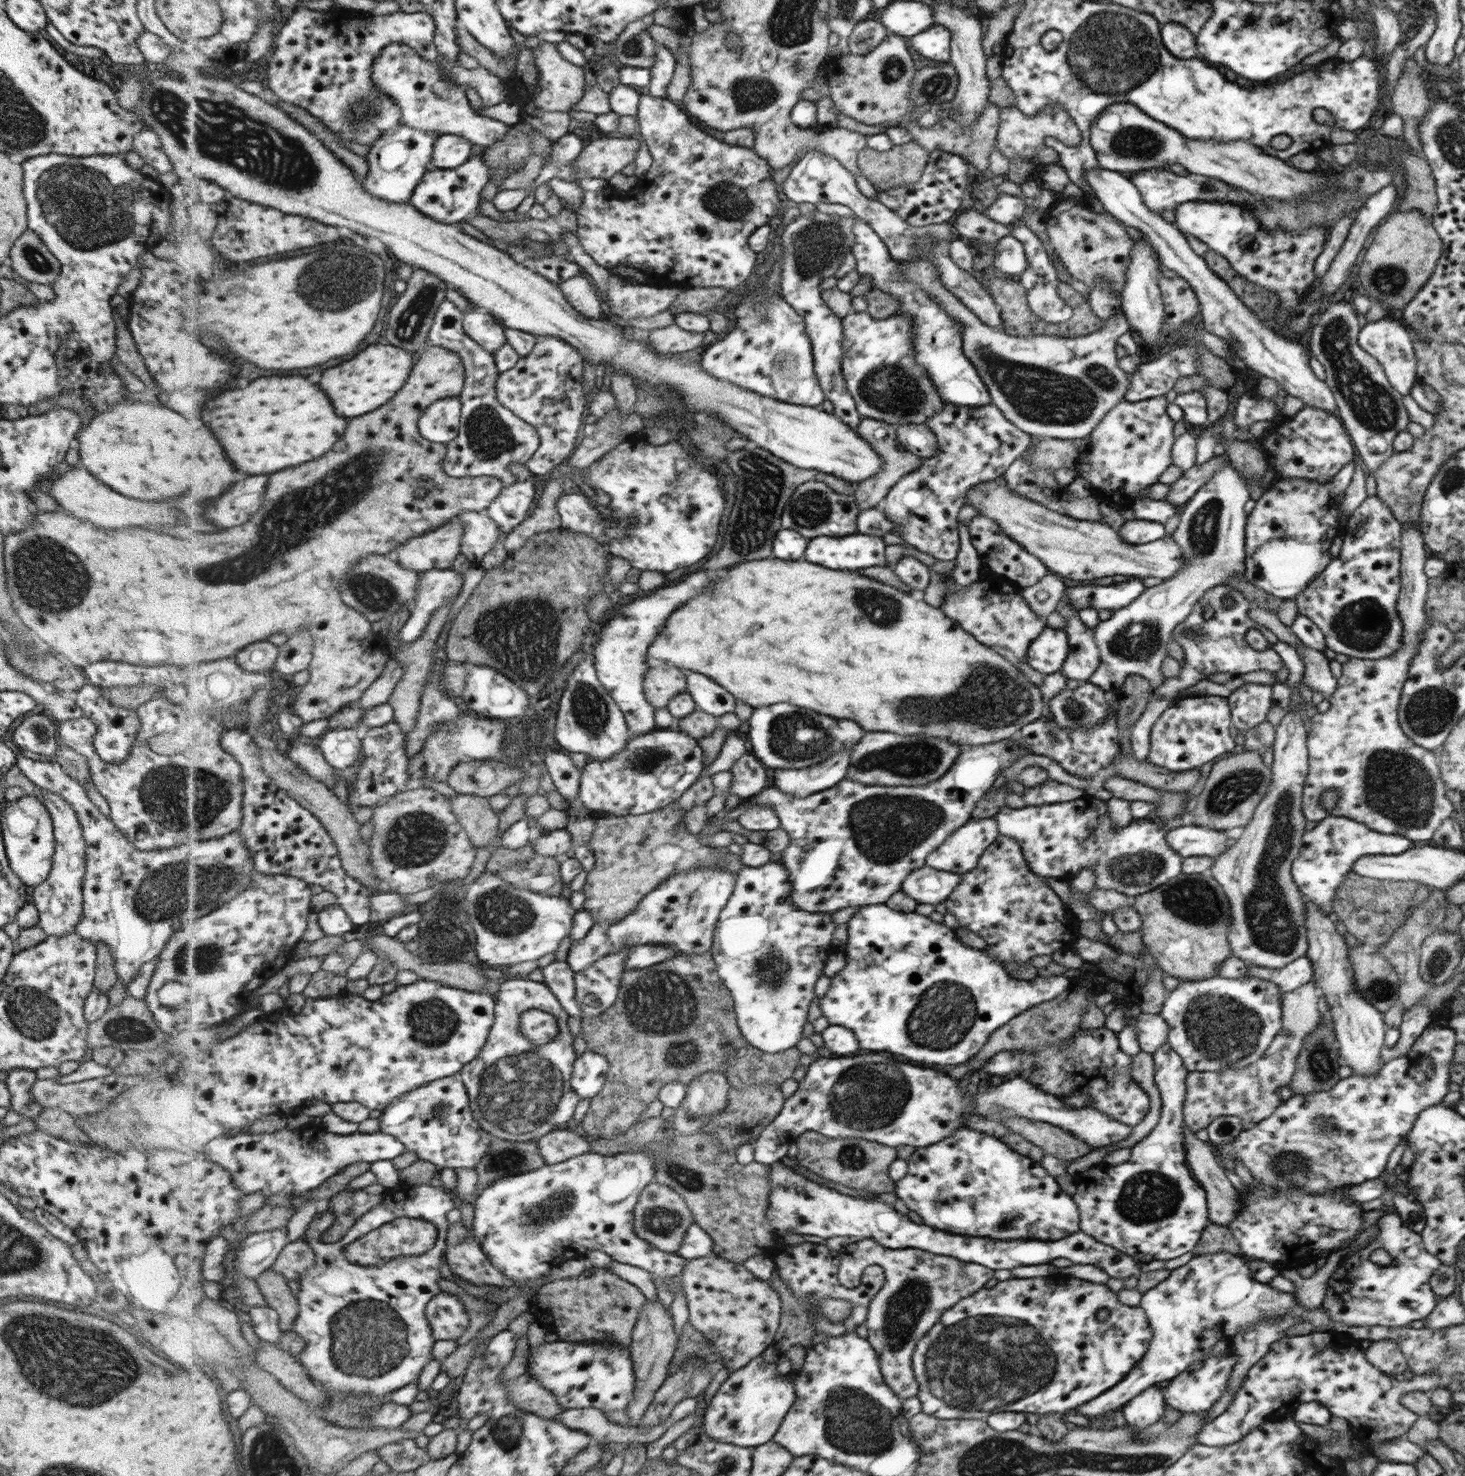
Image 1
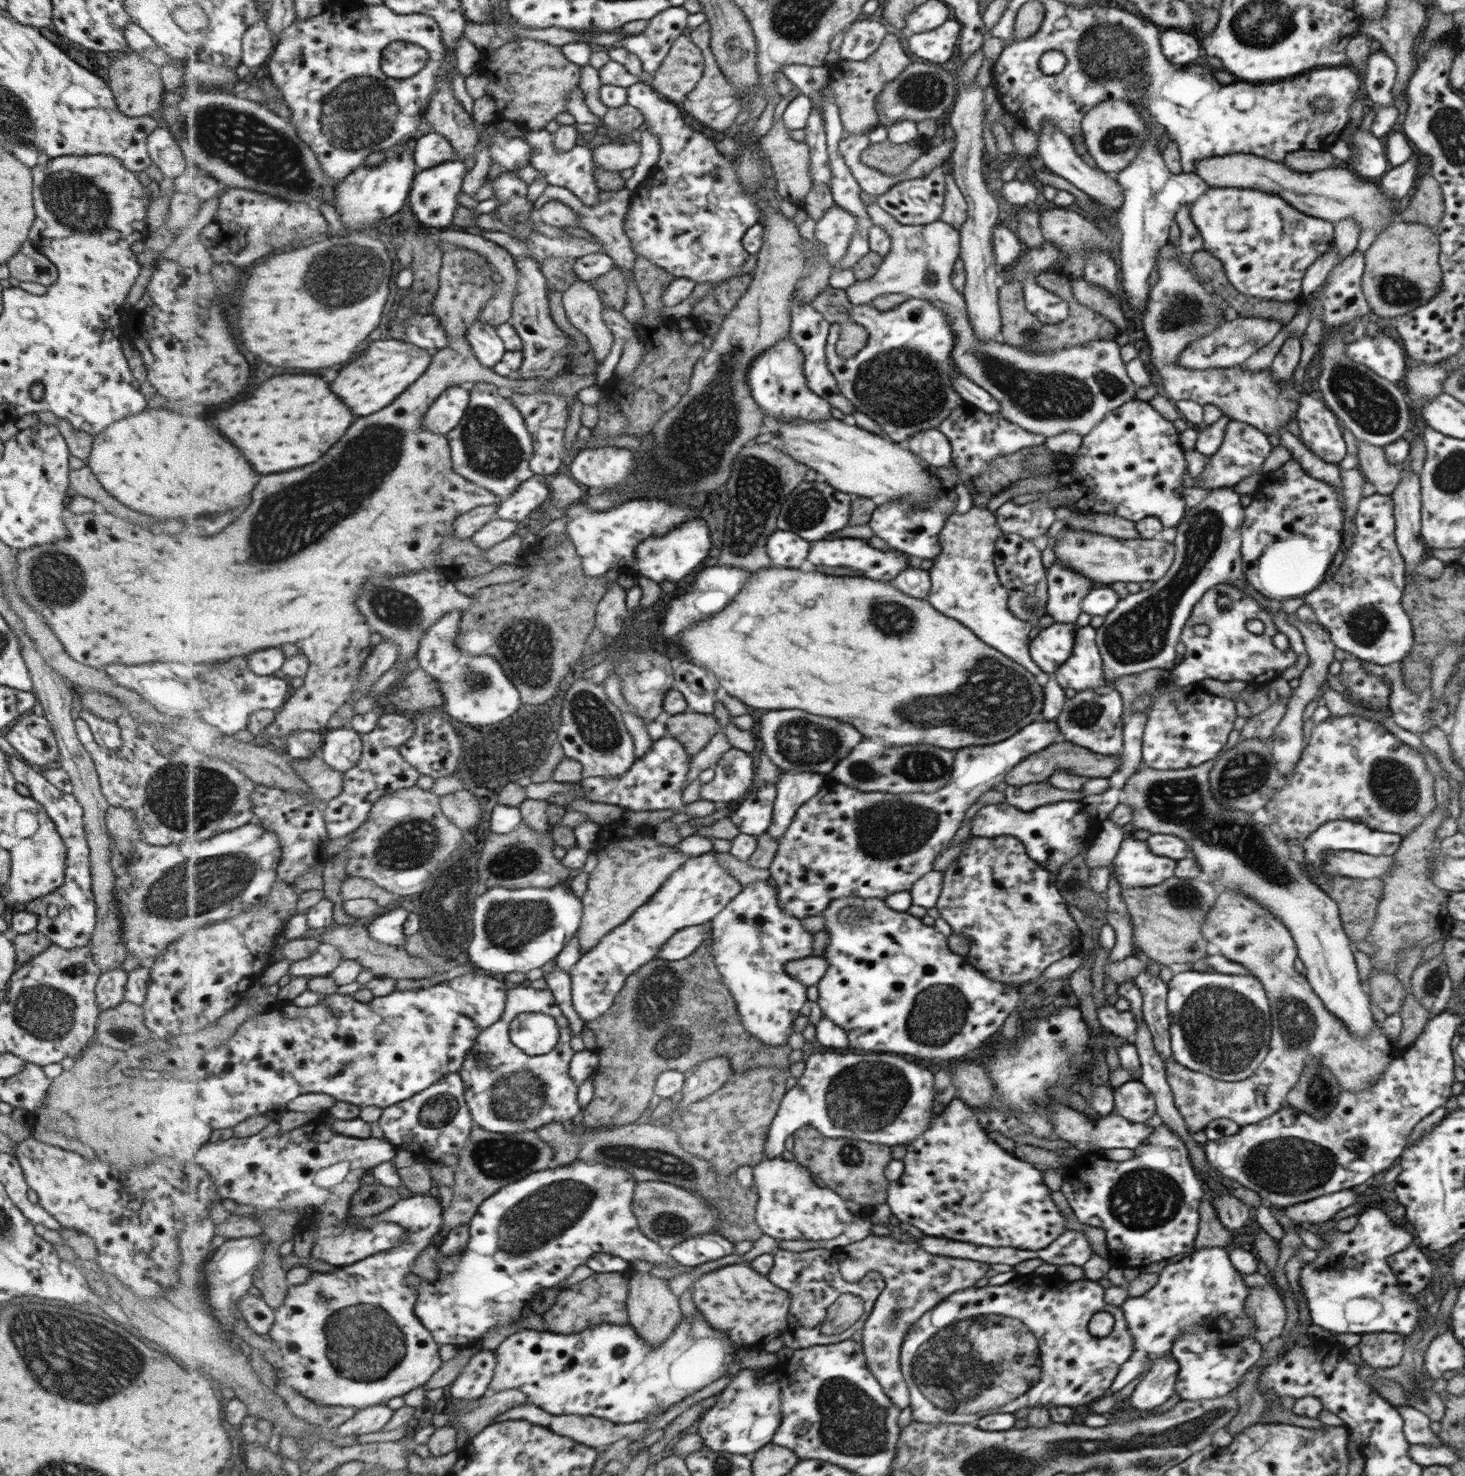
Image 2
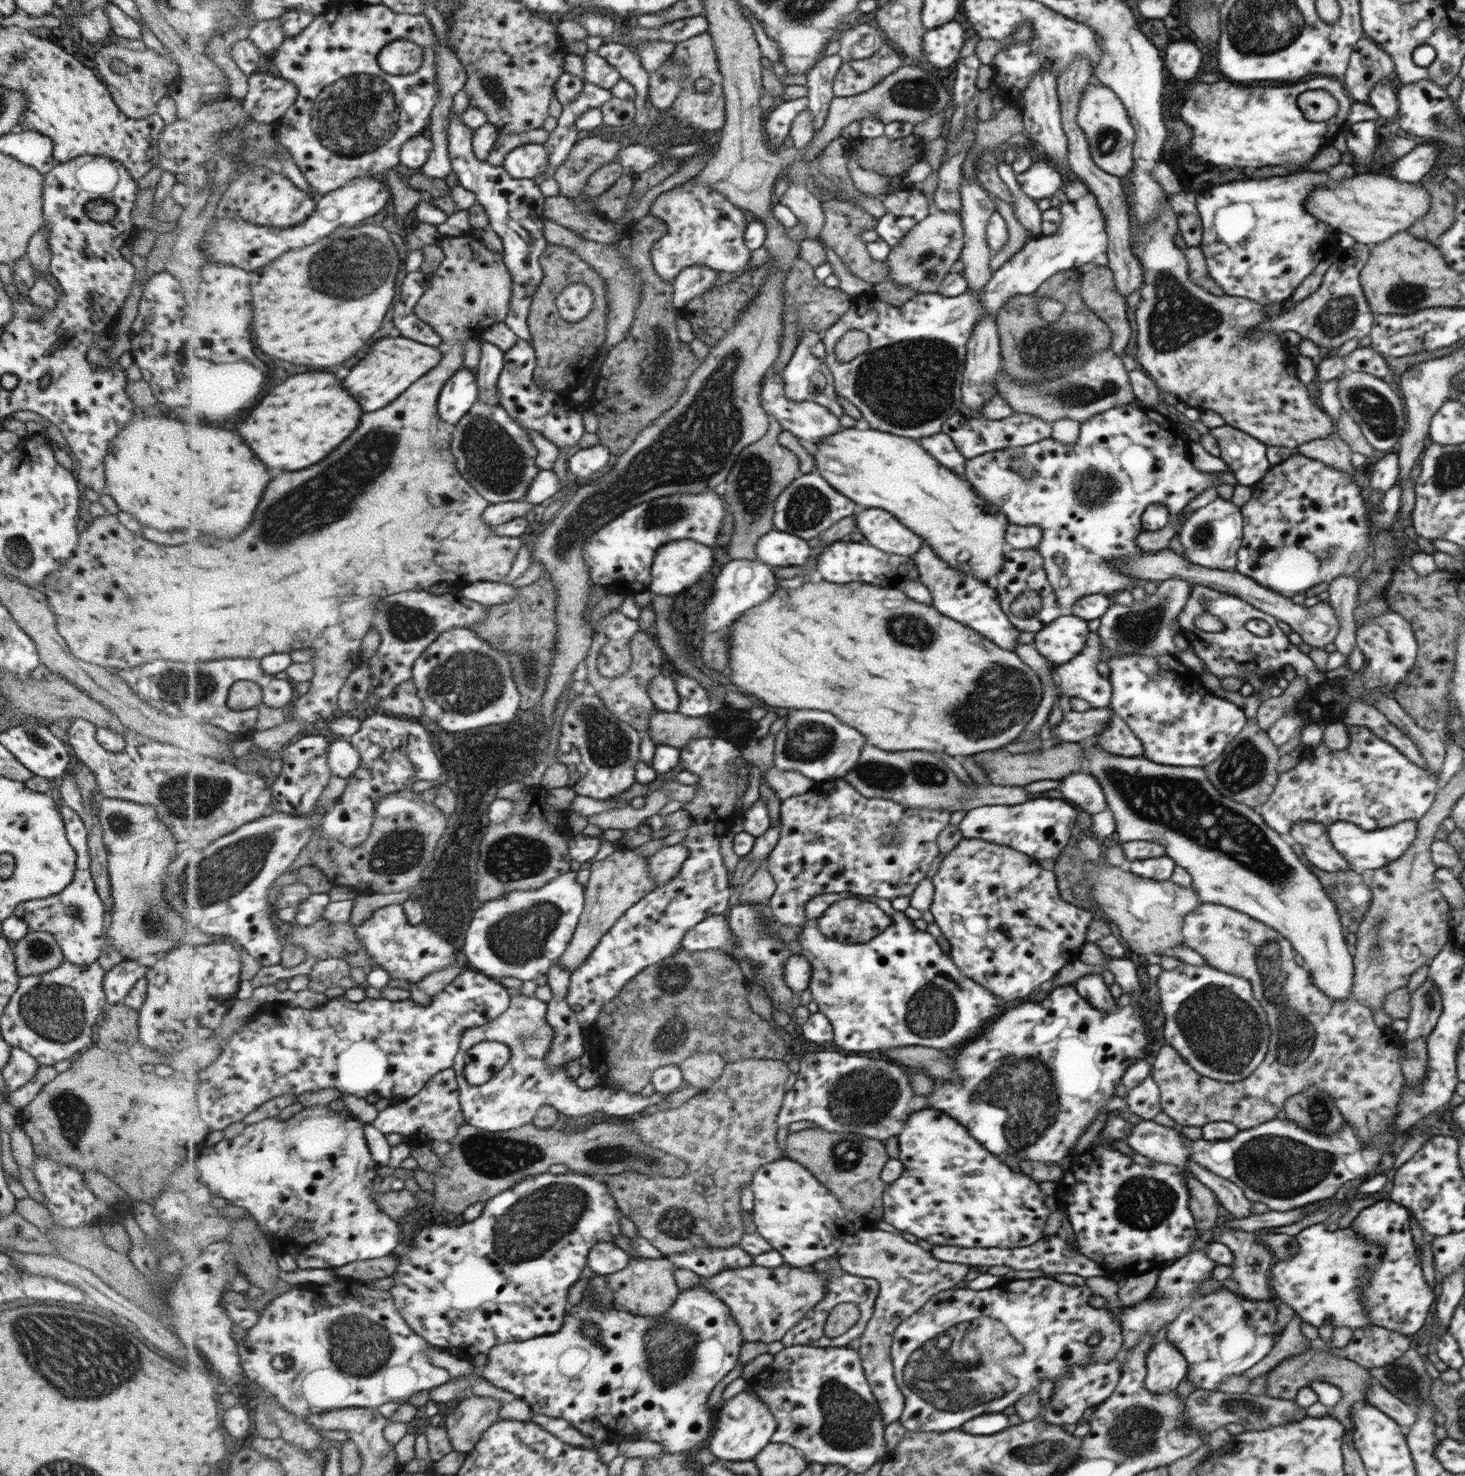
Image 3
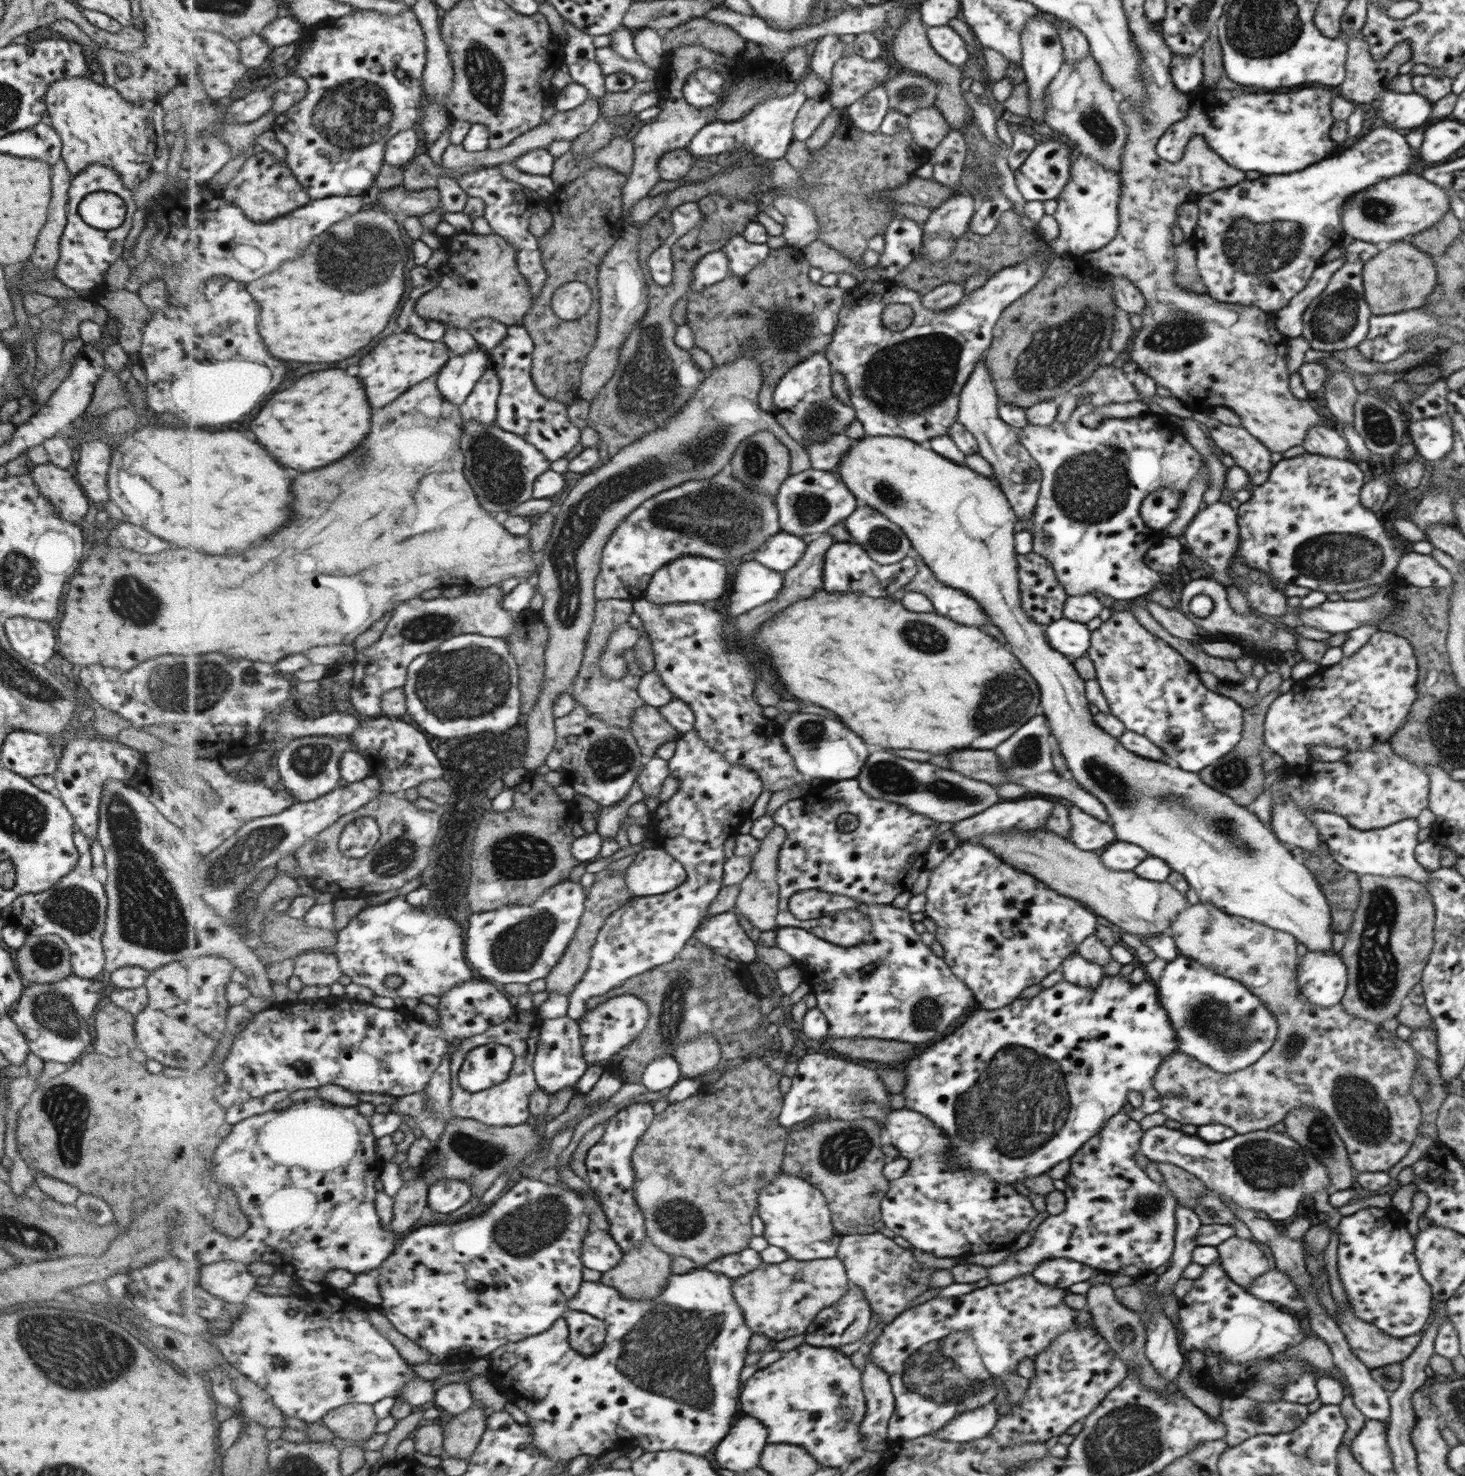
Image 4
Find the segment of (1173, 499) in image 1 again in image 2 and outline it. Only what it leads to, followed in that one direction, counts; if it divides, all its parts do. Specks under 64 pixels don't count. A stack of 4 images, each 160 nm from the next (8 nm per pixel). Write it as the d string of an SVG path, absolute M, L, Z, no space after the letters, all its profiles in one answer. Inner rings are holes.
M1230 420L1225 426L1222 444L1219 445L1217 451L1208 456L1202 473L1196 476L1196 479L1200 481L1193 487L1213 490L1223 486L1234 486L1237 482L1241 482L1260 470L1260 464L1265 460L1271 448L1266 436L1259 433L1257 429L1241 421Z

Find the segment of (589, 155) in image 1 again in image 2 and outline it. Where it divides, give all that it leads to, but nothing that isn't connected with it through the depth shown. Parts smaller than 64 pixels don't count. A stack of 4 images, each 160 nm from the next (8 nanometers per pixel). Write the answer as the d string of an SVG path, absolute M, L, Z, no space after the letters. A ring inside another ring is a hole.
M637 142L630 144L603 144L593 150L594 164L603 170L621 172L635 169L642 158L642 147Z

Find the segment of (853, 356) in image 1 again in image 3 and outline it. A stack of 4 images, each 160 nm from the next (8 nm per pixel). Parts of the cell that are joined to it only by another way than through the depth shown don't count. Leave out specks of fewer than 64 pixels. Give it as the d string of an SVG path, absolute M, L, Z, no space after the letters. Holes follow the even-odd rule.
M1071 180L1063 184L1060 191L1062 200L1058 207L1062 214L1059 228L1049 236L1039 236L1025 241L1025 244L1012 254L997 270L981 292L963 292L959 296L947 297L939 293L916 293L903 304L894 307L872 296L853 296L851 308L823 334L826 343L827 366L834 374L835 386L839 396L851 401L859 409L863 420L871 430L887 431L889 434L918 441L924 436L937 434L943 422L947 421L962 407L961 384L966 362L966 345L972 330L986 314L995 315L1016 294L1036 293L1047 278L1054 277L1067 269L1077 269L1082 264L1096 264L1107 267L1106 245L1109 244L1106 222L1099 212L1095 194L1087 190L1082 180ZM850 330L865 332L868 350L855 356L849 362L841 361L836 355L837 343Z

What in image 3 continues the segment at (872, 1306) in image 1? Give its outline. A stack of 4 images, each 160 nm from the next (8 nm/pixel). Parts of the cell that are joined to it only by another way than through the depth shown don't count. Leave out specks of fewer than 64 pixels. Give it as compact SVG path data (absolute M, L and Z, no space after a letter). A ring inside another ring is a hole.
M857 1231L838 1250L843 1270L859 1278L871 1278L878 1282L878 1293L874 1300L872 1317L867 1321L859 1336L859 1360L863 1366L865 1381L879 1407L884 1424L898 1420L903 1410L904 1398L893 1377L892 1362L889 1358L891 1335L895 1327L908 1316L917 1312L931 1297L953 1288L965 1276L967 1264L943 1262L929 1251L921 1250L917 1244L905 1242L903 1238L881 1232Z

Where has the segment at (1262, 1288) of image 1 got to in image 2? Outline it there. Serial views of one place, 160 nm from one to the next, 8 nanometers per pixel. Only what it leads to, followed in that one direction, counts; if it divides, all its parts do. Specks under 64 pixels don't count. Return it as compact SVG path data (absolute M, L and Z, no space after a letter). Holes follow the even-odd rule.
M1222 1248L1193 1250L1185 1258L1165 1265L1157 1275L1156 1283L1145 1294L1137 1298L1127 1297L1121 1303L1123 1314L1127 1314L1126 1325L1131 1326L1134 1346L1109 1387L1113 1393L1141 1374L1145 1376L1158 1358L1169 1356L1174 1338L1183 1331L1196 1331L1201 1327L1215 1329L1211 1323L1215 1316L1225 1316L1231 1322L1243 1313L1249 1286L1242 1281L1229 1254Z

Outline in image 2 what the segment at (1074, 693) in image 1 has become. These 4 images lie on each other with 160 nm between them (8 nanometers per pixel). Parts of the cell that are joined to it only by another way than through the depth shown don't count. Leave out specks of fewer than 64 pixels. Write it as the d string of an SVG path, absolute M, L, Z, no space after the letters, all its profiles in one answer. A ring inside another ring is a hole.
M1104 685L1097 689L1087 689L1076 693L1073 698L1065 699L1061 712L1055 722L1061 732L1060 739L1072 742L1090 752L1115 756L1122 750L1122 711L1124 704L1120 696L1111 685Z

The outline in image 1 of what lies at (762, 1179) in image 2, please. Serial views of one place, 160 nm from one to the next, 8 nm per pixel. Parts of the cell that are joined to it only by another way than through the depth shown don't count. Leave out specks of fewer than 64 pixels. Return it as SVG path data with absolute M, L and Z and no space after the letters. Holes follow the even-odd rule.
M781 1162L771 1165L770 1208L767 1216L780 1233L811 1235L822 1239L857 1237L870 1239L887 1249L919 1249L951 1258L963 1258L963 1262L979 1262L991 1270L1011 1270L1017 1266L1033 1266L1050 1263L1054 1258L1066 1258L1071 1264L1094 1264L1111 1278L1137 1277L1141 1262L1130 1255L1103 1245L1080 1230L1059 1241L997 1241L986 1237L951 1234L933 1226L913 1224L905 1215L897 1214L890 1204L873 1200L856 1199L821 1183L811 1182L805 1176L789 1170Z

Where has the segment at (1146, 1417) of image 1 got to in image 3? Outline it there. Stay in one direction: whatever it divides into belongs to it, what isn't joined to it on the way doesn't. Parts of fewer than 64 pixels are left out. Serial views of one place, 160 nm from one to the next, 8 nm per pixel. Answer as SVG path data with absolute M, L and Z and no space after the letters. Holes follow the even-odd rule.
M1166 1339L1150 1346L1146 1355L1145 1387L1148 1391L1163 1394L1173 1391L1185 1380L1188 1364L1178 1347Z

